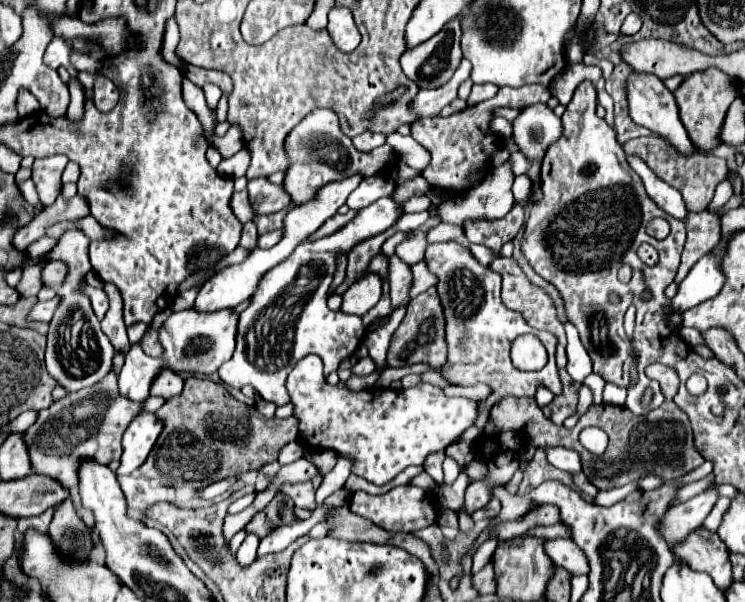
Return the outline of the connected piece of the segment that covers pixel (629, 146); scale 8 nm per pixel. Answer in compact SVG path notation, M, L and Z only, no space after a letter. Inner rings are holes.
M649 135L649 137L637 137L637 139L629 139L625 145L623 145L625 153L627 155L637 155L641 157L647 167L665 183L669 183L671 187L675 187L683 199L685 199L685 205L689 211L703 211L707 209L707 203L711 201L713 197L713 191L715 187L727 177L727 165L725 165L725 159L719 159L711 153L695 153L695 155L689 155L689 157L683 157L679 155L665 139L657 137L657 135Z

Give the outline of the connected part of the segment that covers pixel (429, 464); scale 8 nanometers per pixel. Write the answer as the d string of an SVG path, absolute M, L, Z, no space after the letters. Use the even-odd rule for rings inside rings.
M441 449L441 451L435 451L435 453L429 453L427 455L427 459L425 459L425 463L423 463L423 467L425 467L425 471L441 485L443 483L443 469L441 469L441 463L443 463L443 459L445 459L445 451Z

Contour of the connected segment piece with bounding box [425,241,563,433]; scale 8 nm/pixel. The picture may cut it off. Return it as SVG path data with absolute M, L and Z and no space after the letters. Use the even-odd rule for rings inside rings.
M445 241L445 243L433 243L427 245L425 251L425 263L429 271L439 279L437 281L437 293L443 305L445 313L445 343L449 345L447 361L441 365L441 375L451 385L477 385L485 383L491 387L491 395L477 401L479 405L479 417L475 427L485 433L485 427L489 423L489 415L495 403L499 403L501 397L529 397L533 399L537 389L543 385L547 387L555 397L561 395L563 385L559 379L559 371L555 367L555 347L557 337L547 331L535 331L527 325L521 313L511 311L501 301L501 275L491 271L489 267L479 265L467 247L459 245L457 241ZM521 333L533 333L541 339L549 353L549 361L543 369L538 371L519 371L511 365L509 359L509 347L511 341Z

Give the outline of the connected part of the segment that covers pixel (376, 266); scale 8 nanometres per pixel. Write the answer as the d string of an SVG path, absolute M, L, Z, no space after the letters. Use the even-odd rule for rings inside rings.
M379 253L377 257L373 257L373 261L369 263L367 271L375 271L375 273L379 273L381 277L385 277L385 275L387 275L387 257L385 257L383 253Z

